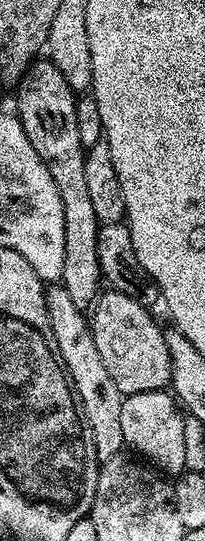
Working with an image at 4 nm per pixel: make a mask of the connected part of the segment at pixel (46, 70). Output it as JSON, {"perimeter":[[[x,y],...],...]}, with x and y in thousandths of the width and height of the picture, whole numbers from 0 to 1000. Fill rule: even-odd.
{"perimeter":[[[239,111],[151,115],[88,146],[83,166],[78,216],[107,226],[117,251],[137,251],[156,274],[176,274],[176,288],[215,296],[234,320],[273,338],[273,355],[293,355],[293,377],[312,377],[312,503],[293,527],[322,534],[332,547],[351,547],[356,560],[420,569],[478,549],[507,516],[468,458],[488,412],[429,364],[429,340],[410,327],[420,277],[371,229],[371,170],[312,140],[293,140],[293,126]]]}

